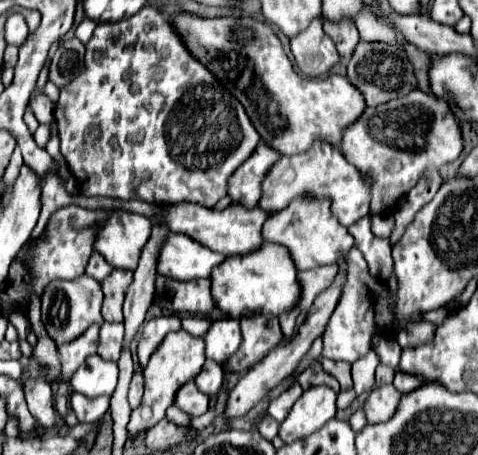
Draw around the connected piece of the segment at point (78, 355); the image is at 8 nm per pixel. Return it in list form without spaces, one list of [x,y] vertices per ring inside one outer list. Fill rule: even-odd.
[[[92,325],[92,327],[88,327],[88,331],[84,331],[84,335],[74,339],[72,343],[64,343],[58,347],[58,355],[62,361],[62,377],[58,383],[57,395],[68,396],[70,379],[72,379],[76,367],[80,367],[80,363],[84,363],[86,357],[96,353],[98,329],[100,329],[98,325]]]

